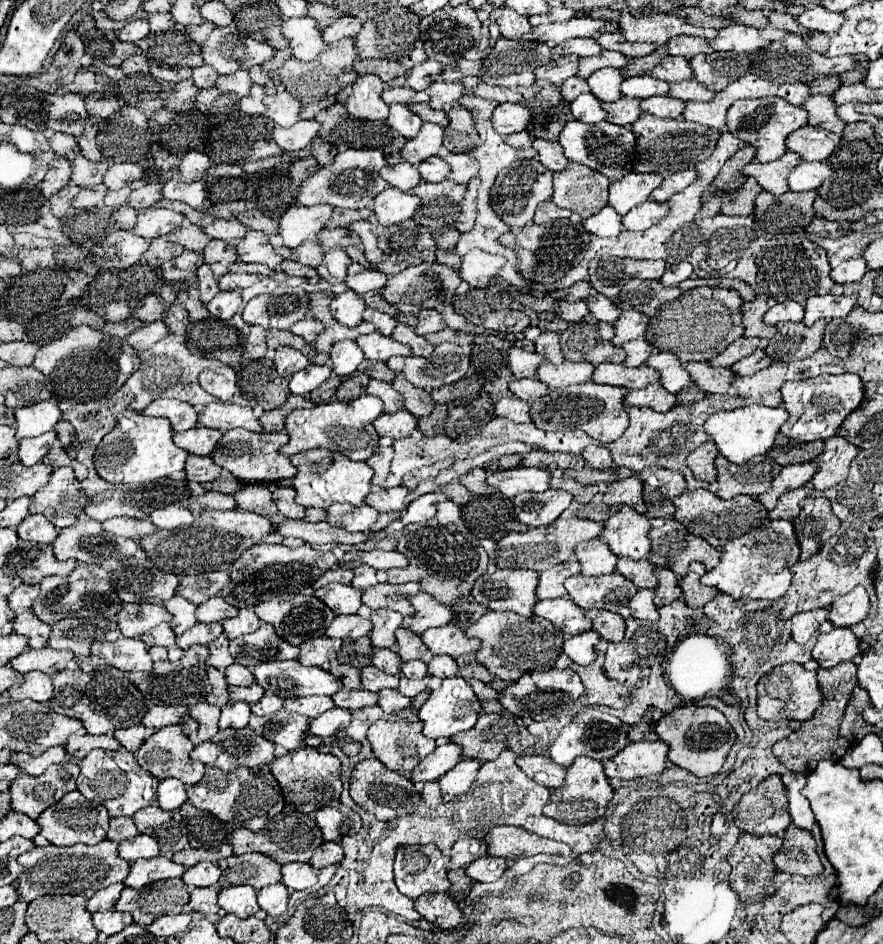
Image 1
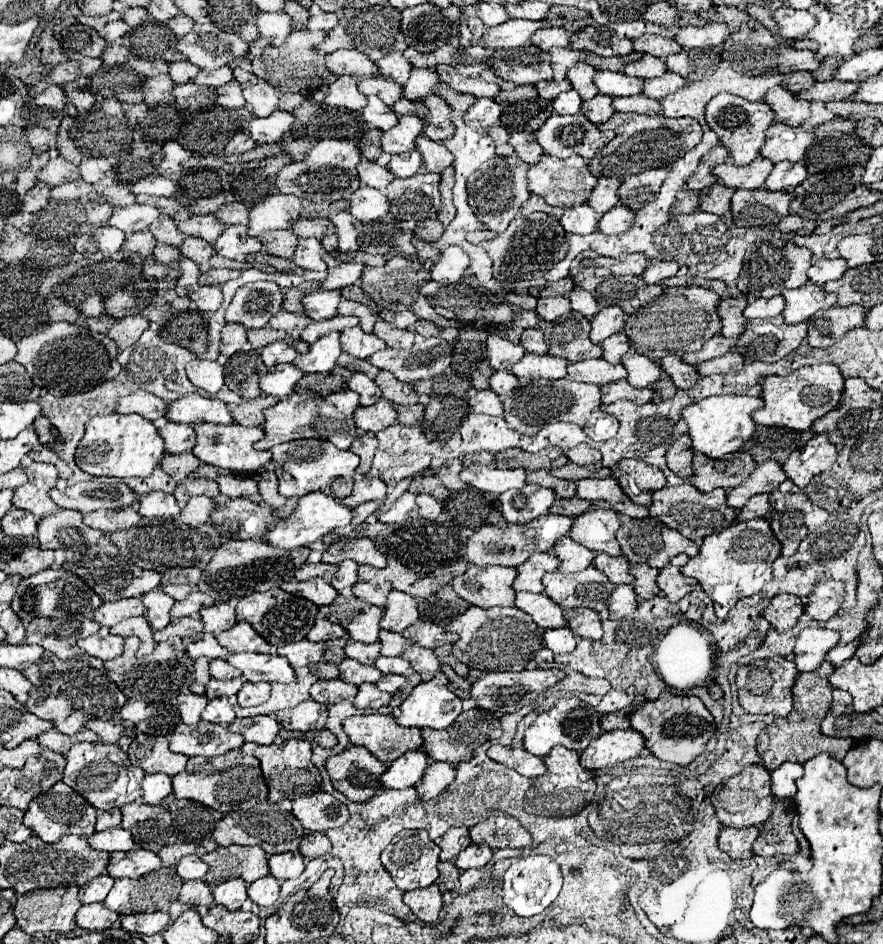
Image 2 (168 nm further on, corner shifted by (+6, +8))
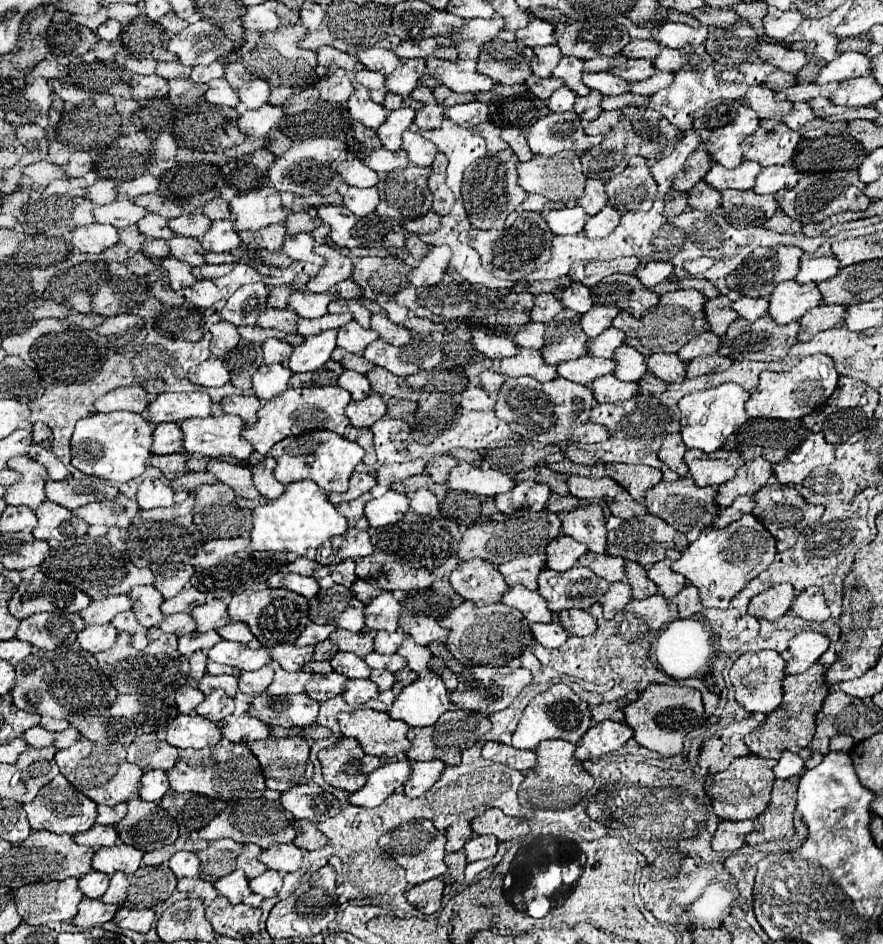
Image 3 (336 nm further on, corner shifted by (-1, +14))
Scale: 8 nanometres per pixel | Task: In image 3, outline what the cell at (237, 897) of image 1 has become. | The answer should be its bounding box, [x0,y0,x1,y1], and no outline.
[215,870,251,904]

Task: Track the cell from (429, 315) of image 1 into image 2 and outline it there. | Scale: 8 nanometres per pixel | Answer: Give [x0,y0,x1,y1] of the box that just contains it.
[394,304,418,328]

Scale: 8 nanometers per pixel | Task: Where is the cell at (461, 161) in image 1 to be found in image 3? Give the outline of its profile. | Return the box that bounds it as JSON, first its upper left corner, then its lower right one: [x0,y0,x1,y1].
[403,130,435,166]

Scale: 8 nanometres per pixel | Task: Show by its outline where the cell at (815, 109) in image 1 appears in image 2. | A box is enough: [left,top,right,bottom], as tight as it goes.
[764,88,812,126]

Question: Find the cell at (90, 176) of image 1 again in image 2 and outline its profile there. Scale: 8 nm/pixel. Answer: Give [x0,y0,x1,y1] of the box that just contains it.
[38,148,80,186]

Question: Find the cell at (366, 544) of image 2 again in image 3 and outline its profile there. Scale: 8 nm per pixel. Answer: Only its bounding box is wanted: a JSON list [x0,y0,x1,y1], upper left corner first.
[317,530,373,564]

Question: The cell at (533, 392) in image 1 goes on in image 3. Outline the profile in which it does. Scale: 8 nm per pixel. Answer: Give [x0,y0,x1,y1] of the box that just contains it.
[479,370,505,394]

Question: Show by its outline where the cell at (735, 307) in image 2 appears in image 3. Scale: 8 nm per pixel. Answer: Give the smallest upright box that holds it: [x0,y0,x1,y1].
[703,296,739,336]

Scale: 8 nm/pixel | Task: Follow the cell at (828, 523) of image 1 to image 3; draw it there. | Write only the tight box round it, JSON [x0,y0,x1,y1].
[753,486,825,552]

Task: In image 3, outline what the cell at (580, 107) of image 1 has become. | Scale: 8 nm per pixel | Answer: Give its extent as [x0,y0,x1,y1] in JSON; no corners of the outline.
[547,86,575,112]

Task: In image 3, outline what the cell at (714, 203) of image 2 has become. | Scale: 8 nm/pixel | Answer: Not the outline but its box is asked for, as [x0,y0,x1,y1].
[687,180,721,212]

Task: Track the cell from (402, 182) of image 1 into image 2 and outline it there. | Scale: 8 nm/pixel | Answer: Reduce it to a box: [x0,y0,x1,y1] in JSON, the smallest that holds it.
[358,160,394,190]

